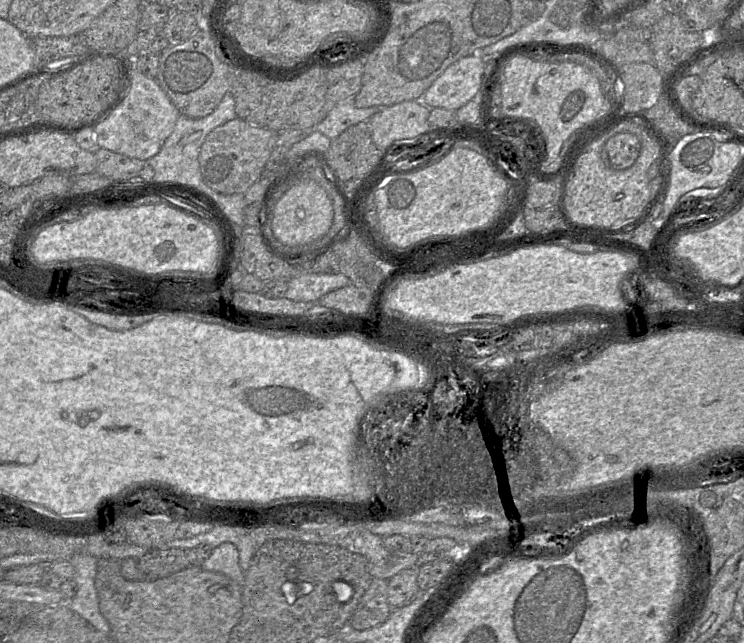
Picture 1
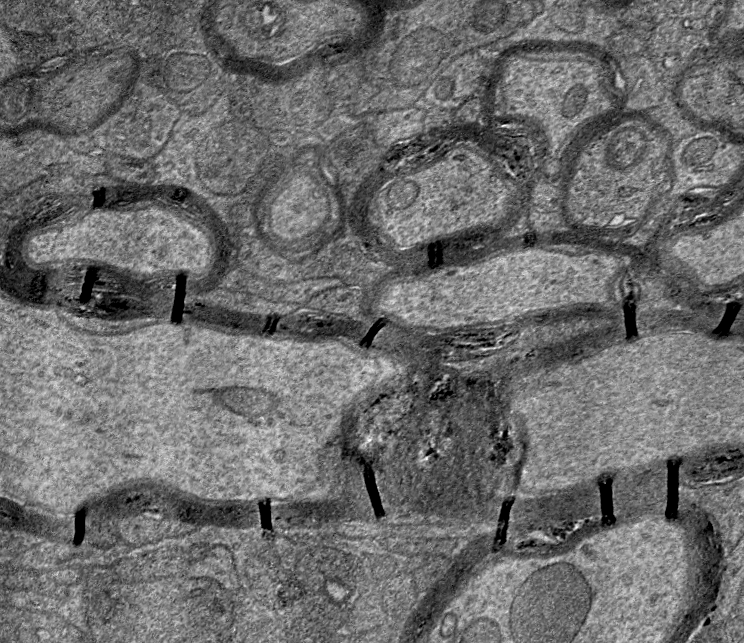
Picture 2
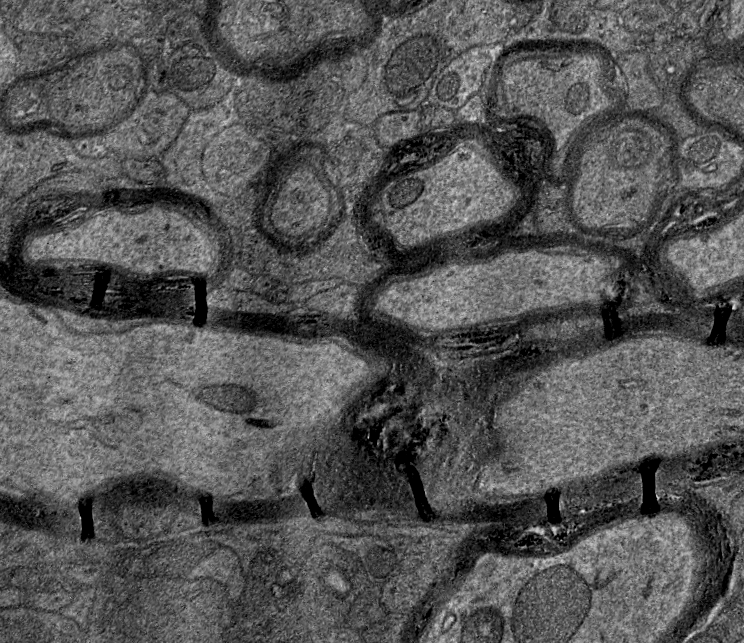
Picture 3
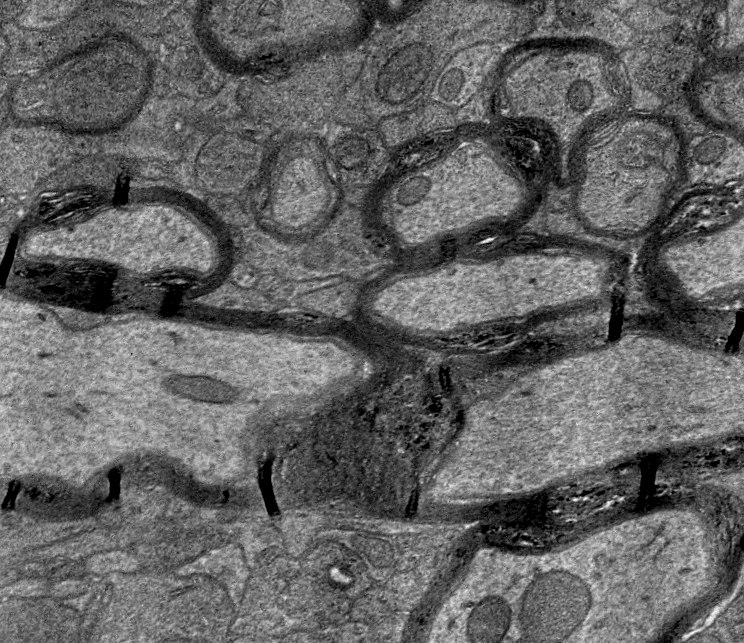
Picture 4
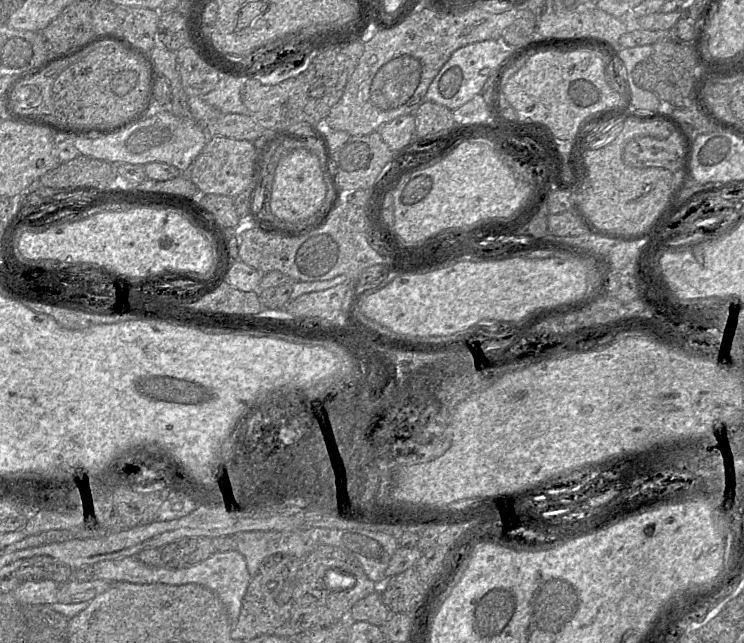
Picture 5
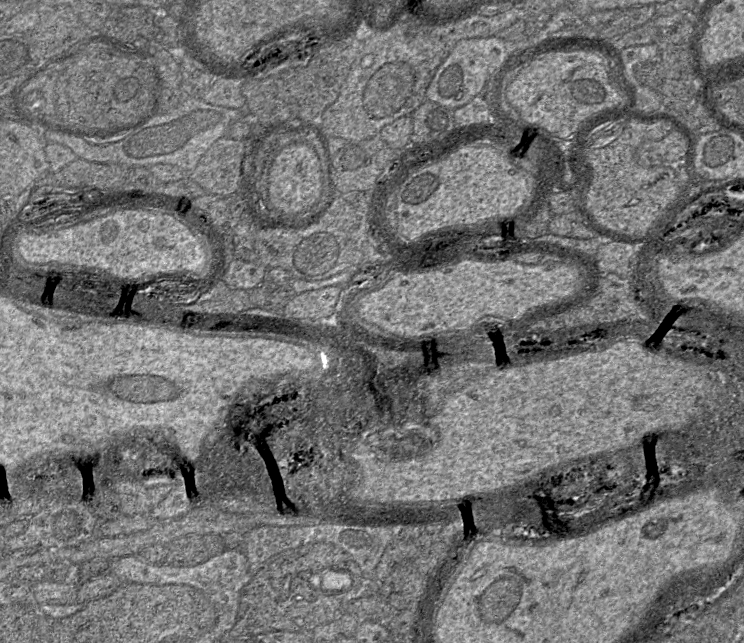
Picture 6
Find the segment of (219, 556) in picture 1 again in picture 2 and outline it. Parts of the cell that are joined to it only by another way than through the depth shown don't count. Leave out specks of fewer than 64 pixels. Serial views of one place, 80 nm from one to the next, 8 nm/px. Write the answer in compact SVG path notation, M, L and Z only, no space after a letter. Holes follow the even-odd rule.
M215 545L203 558L193 560L184 575L189 578L214 579L230 593L236 592L239 588L233 555L224 545Z

